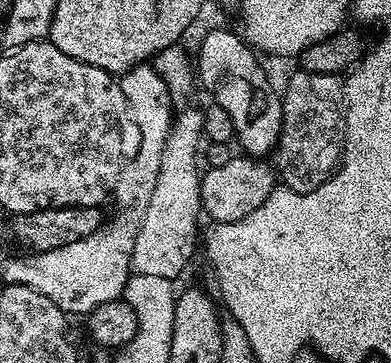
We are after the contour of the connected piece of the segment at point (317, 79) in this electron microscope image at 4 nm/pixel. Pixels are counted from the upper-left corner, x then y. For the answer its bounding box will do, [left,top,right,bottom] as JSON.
[274,69,344,195]

